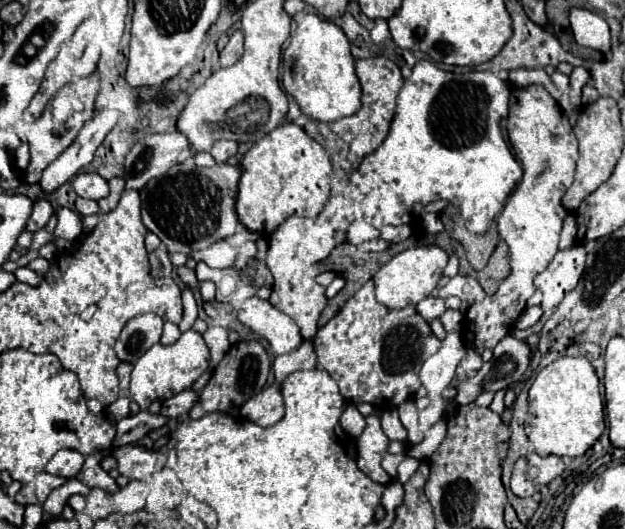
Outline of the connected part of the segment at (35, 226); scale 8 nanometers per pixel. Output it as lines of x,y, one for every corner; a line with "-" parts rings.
40,200
40,202
36,202
34,204
34,210
32,210
32,214
30,214
30,220
28,220
28,230
30,232
36,232
36,230
40,230
40,228
44,228
46,224
48,224
48,218
52,216
52,212
54,212
54,208
50,206
50,202
48,200

